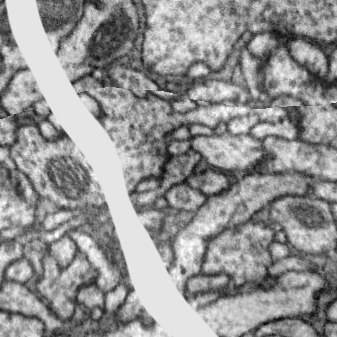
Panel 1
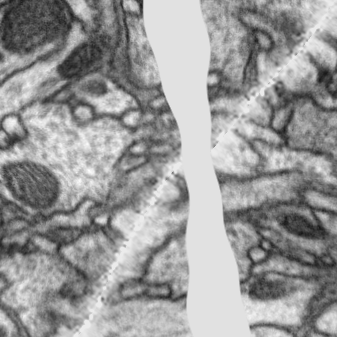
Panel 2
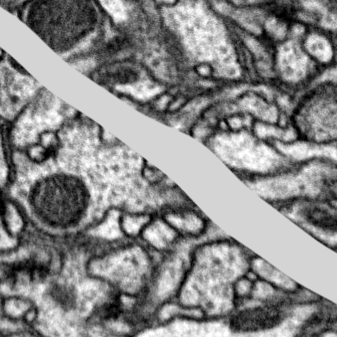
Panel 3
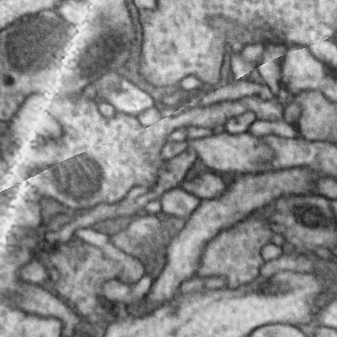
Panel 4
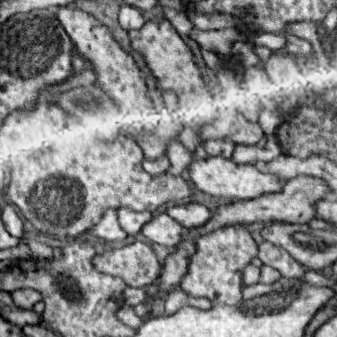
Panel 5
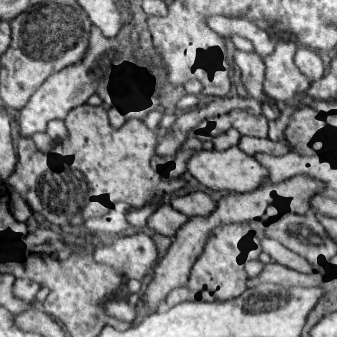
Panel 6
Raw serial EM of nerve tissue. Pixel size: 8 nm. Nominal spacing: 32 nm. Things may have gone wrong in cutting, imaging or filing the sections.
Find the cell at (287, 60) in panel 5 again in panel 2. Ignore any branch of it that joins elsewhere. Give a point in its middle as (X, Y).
(324, 53)

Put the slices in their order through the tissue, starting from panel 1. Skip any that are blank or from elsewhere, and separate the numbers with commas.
1, 4, 2, 6, 3, 5

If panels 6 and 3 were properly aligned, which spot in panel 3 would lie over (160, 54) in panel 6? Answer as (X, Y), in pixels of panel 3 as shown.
(169, 40)

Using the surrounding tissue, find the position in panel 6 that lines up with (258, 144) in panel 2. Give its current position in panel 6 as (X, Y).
(257, 154)

